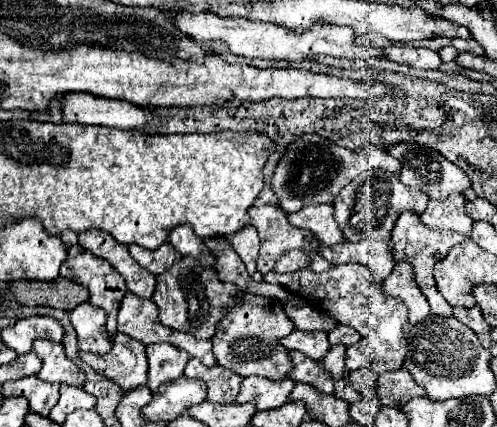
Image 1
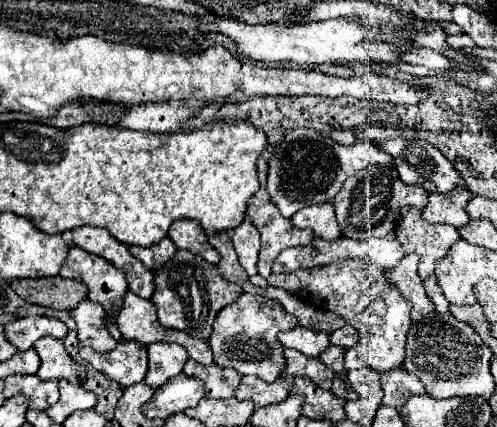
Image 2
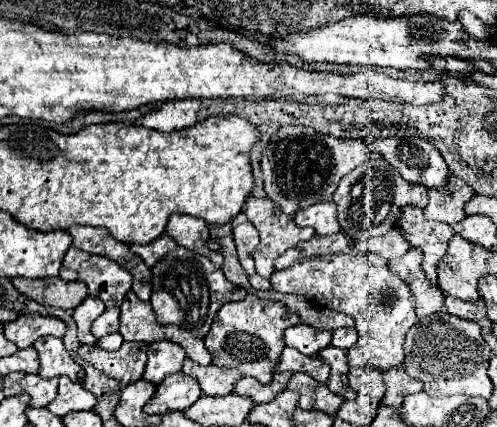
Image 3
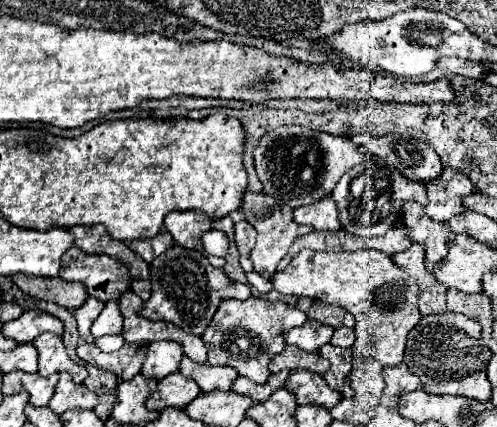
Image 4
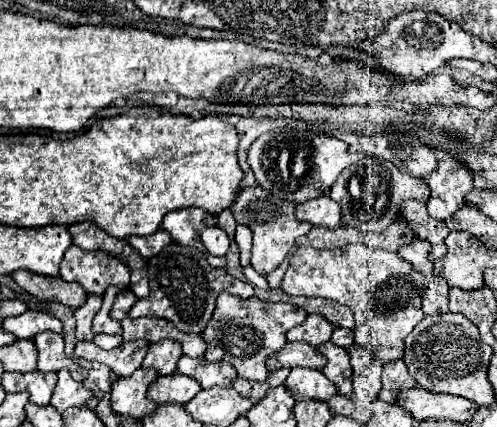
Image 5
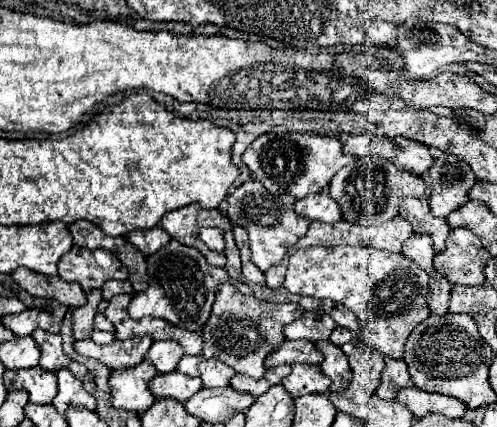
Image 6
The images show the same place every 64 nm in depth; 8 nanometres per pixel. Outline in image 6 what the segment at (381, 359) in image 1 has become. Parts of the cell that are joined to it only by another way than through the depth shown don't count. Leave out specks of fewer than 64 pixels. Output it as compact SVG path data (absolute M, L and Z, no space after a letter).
M314 246L300 248L288 260L284 288L292 294L330 298L350 308L360 320L360 338L384 356L402 358L410 332L426 320L428 274L402 254L376 250L370 246Z

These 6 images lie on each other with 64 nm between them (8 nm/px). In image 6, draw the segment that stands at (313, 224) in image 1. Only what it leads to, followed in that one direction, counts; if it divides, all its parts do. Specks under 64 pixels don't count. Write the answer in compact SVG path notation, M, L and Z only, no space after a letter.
M318 192L312 196L306 196L304 200L296 202L296 214L306 216L310 220L322 220L322 222L338 222L342 218L340 204L330 198L328 192Z

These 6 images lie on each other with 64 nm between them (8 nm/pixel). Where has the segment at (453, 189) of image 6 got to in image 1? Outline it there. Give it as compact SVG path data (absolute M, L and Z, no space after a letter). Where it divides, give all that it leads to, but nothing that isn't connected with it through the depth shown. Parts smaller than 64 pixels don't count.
M448 196L446 200L430 200L428 208L420 216L422 222L430 228L444 228L444 230L456 230L464 238L472 232L472 218L464 210L466 198L464 196Z

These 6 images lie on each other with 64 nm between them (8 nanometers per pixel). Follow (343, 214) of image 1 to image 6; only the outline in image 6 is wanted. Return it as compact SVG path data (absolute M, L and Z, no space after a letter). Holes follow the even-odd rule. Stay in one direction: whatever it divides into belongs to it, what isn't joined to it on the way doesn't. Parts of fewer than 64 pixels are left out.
M372 154L344 166L340 172L336 172L336 176L330 182L330 196L340 204L344 220L362 226L382 224L386 220L392 220L398 214L398 204L402 198L406 196L428 198L428 192L430 192L428 184L424 184L424 180L418 174L408 172L404 168L396 168L390 160ZM350 186L354 186L356 196L348 192Z

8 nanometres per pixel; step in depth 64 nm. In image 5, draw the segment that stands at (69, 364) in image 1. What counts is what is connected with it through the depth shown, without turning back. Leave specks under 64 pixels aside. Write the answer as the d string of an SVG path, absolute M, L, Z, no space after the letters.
M40 332L34 336L36 348L38 348L38 370L40 372L58 372L62 368L70 370L74 380L84 380L88 376L86 368L78 366L74 360L70 360L64 354L64 340L60 334L52 332Z

